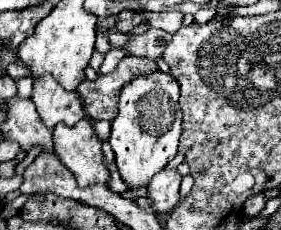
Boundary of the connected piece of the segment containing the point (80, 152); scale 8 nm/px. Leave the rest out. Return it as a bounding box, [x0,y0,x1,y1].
[52,117,108,187]

